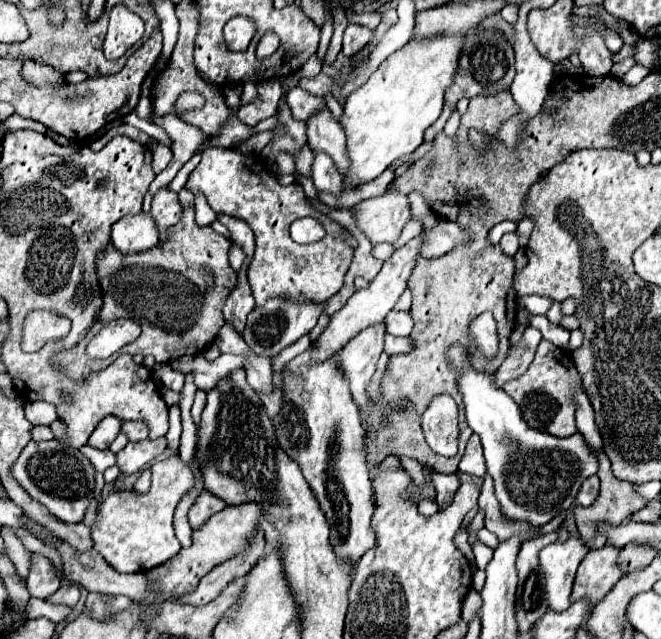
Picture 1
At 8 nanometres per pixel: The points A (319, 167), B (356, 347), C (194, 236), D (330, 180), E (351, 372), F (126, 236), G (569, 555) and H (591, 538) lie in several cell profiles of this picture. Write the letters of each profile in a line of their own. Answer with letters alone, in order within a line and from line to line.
A D
B E
C
F
G
H

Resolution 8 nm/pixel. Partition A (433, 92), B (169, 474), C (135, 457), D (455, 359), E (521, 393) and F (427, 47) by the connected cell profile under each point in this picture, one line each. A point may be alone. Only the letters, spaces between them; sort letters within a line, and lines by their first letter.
A F
B
C
D
E

